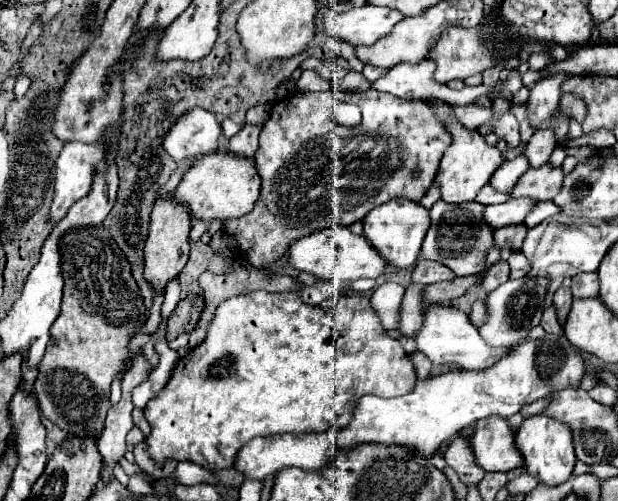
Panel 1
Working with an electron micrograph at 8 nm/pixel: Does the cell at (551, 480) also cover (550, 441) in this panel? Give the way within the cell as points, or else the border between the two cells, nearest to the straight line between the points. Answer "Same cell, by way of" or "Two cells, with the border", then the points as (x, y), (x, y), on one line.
Same cell, by way of (550, 471)

